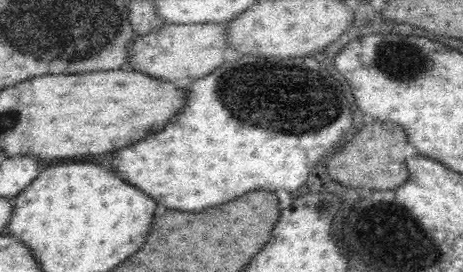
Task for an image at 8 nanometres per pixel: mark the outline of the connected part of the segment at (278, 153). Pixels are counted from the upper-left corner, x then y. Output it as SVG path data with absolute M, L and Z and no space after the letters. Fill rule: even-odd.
M230 56L212 73L206 74L204 79L192 83L188 87L184 109L162 131L148 135L114 155L112 169L118 173L120 179L142 189L156 203L188 213L198 213L206 207L222 205L252 191L254 187L264 187L268 191L296 191L300 185L306 183L308 173L316 167L318 159L352 127L350 105L342 93L338 79L334 79L318 61L310 57L239 57L242 59L232 61Z

